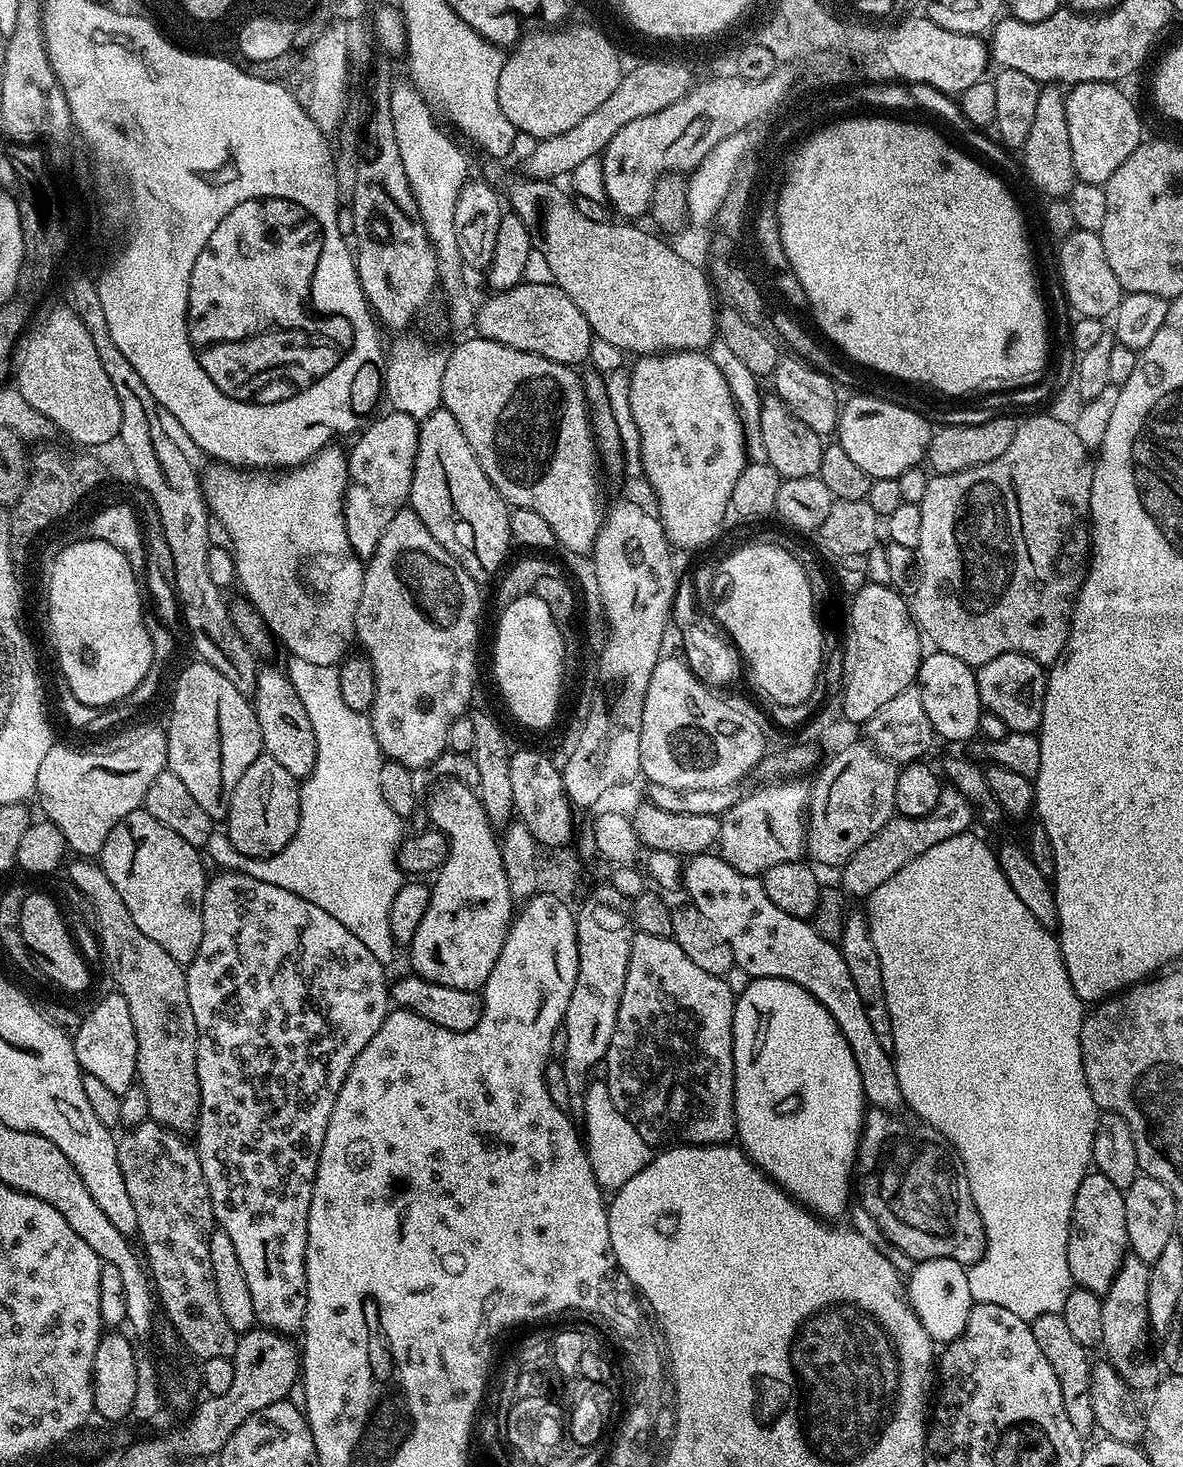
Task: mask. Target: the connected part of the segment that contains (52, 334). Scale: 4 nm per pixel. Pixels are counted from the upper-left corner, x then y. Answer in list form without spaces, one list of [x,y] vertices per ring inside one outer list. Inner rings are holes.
[[[70,306],[56,308],[44,324],[29,327],[16,341],[14,353],[14,387],[52,424],[53,429],[65,432],[76,444],[108,444],[115,441],[122,426],[122,406],[118,406],[118,394],[114,394],[114,385],[102,367],[102,358],[94,350],[94,338],[82,326],[82,318]]]

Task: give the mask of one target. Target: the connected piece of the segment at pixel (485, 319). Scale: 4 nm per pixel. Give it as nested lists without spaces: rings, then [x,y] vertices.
[[[521,282],[505,292],[489,295],[489,300],[476,312],[476,328],[481,337],[502,346],[538,354],[559,364],[583,365],[594,339],[590,322],[557,284]]]

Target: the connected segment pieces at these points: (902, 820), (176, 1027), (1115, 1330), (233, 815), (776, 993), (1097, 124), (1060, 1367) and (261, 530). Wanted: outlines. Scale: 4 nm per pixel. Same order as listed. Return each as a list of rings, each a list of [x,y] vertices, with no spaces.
[[[941,787],[938,806],[933,812],[918,818],[896,814],[882,826],[876,836],[858,849],[839,869],[839,887],[849,897],[867,898],[871,892],[878,890],[878,886],[882,886],[882,882],[886,882],[886,878],[894,878],[894,874],[898,874],[898,870],[902,870],[906,862],[914,862],[918,854],[926,854],[926,850],[938,846],[938,842],[946,842],[946,838],[954,838],[969,831],[973,827],[972,824],[974,824],[974,809],[970,801],[957,788]]]
[[[76,858],[73,864],[67,865],[68,876],[72,879],[72,884],[88,899],[88,904],[92,907],[92,912],[96,915],[96,928],[100,931],[100,944],[104,947],[104,956],[108,959],[108,968],[112,971],[112,980],[115,991],[119,992],[122,998],[126,998],[126,1002],[130,1006],[130,1018],[134,1022],[134,1034],[138,1038],[138,1058],[136,1059],[136,1075],[138,1077],[138,1087],[146,1090],[146,1098],[150,1101],[149,1117],[161,1124],[164,1128],[170,1129],[172,1132],[181,1134],[195,1133],[196,1125],[200,1122],[200,1087],[198,1086],[198,1066],[196,1065],[196,1023],[194,1022],[194,1010],[190,1010],[190,994],[186,994],[186,972],[174,958],[170,958],[170,954],[166,954],[166,950],[162,950],[162,946],[158,946],[158,942],[154,942],[151,938],[146,938],[146,934],[142,934],[142,930],[138,930],[134,918],[130,918],[130,910],[126,910],[126,902],[122,902],[122,898],[118,895],[118,889],[115,888],[114,882],[110,882],[110,878],[106,878],[106,870],[102,870],[99,863],[92,858]]]
[[[1125,1255],[1120,1263],[1118,1274],[1110,1286],[1110,1290],[1102,1296],[1102,1352],[1105,1352],[1107,1363],[1116,1369],[1120,1378],[1128,1383],[1133,1390],[1151,1390],[1156,1387],[1162,1376],[1162,1368],[1148,1356],[1140,1356],[1148,1348],[1148,1336],[1150,1337],[1150,1325],[1148,1323],[1148,1299],[1150,1298],[1150,1274],[1152,1269],[1146,1262],[1142,1262],[1136,1256]]]
[[[262,754],[242,774],[238,786],[234,786],[234,798],[230,798],[230,810],[226,821],[228,841],[235,852],[262,860],[278,854],[294,838],[300,817],[300,784],[274,758]]]
[[[782,978],[753,979],[743,993],[736,996],[736,1009],[732,1023],[732,1053],[734,1054],[734,1074],[736,1075],[736,1136],[739,1147],[748,1159],[763,1170],[783,1192],[804,1205],[809,1212],[821,1217],[840,1216],[848,1208],[848,1195],[854,1192],[856,1152],[860,1148],[860,1134],[864,1130],[866,1101],[862,1090],[862,1078],[858,1078],[858,1066],[854,1066],[854,1054],[842,1038],[842,1030],[830,1018],[826,1006],[822,1006],[802,986]]]
[[[1103,80],[1102,82],[1082,82],[1071,85],[1067,89],[1064,101],[1066,102],[1066,131],[1070,134],[1070,154],[1074,158],[1074,170],[1079,182],[1102,184],[1134,154],[1136,147],[1142,143],[1140,136],[1140,116],[1132,105],[1132,100],[1123,92],[1123,87]]]
[[[1059,1312],[1042,1314],[1038,1319],[1031,1321],[1031,1325],[1038,1347],[1042,1349],[1042,1354],[1046,1354],[1046,1362],[1050,1362],[1050,1367],[1054,1370],[1054,1378],[1058,1378],[1058,1386],[1062,1390],[1062,1406],[1066,1406],[1070,1426],[1074,1426],[1074,1430],[1081,1438],[1088,1438],[1096,1428],[1094,1401],[1090,1399],[1093,1361],[1088,1360],[1089,1349],[1084,1348],[1082,1342],[1072,1337],[1066,1318]]]
[[[329,446],[323,448],[316,456],[311,456],[305,464],[297,468],[281,471],[279,474],[265,474],[260,470],[237,470],[227,464],[213,463],[213,468],[202,472],[204,499],[208,501],[208,510],[213,517],[220,519],[224,532],[229,536],[230,547],[236,558],[236,578],[239,587],[244,587],[243,595],[249,600],[257,612],[264,617],[264,624],[277,641],[280,640],[289,648],[289,653],[298,658],[306,658],[306,662],[315,662],[317,666],[336,666],[344,660],[349,651],[348,643],[353,643],[356,634],[356,611],[362,598],[362,582],[364,581],[364,564],[354,554],[350,546],[350,538],[346,534],[346,518],[344,517],[344,495],[348,489],[348,452],[345,449]]]

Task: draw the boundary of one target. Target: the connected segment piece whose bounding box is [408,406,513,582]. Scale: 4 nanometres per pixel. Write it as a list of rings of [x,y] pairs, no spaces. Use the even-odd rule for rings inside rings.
[[[441,406],[434,410],[434,414],[419,421],[419,426],[418,454],[414,462],[412,489],[408,495],[410,507],[418,514],[418,518],[422,518],[426,530],[430,530],[436,541],[460,563],[462,570],[466,570],[470,578],[485,582],[484,580],[490,579],[497,571],[496,576],[505,567],[504,559],[508,556],[508,548],[513,547],[509,505],[500,497],[490,478],[486,478],[486,470],[478,466],[478,458],[474,458],[474,450],[470,450],[470,442],[466,442],[458,426],[458,418],[454,418],[450,410]]]

